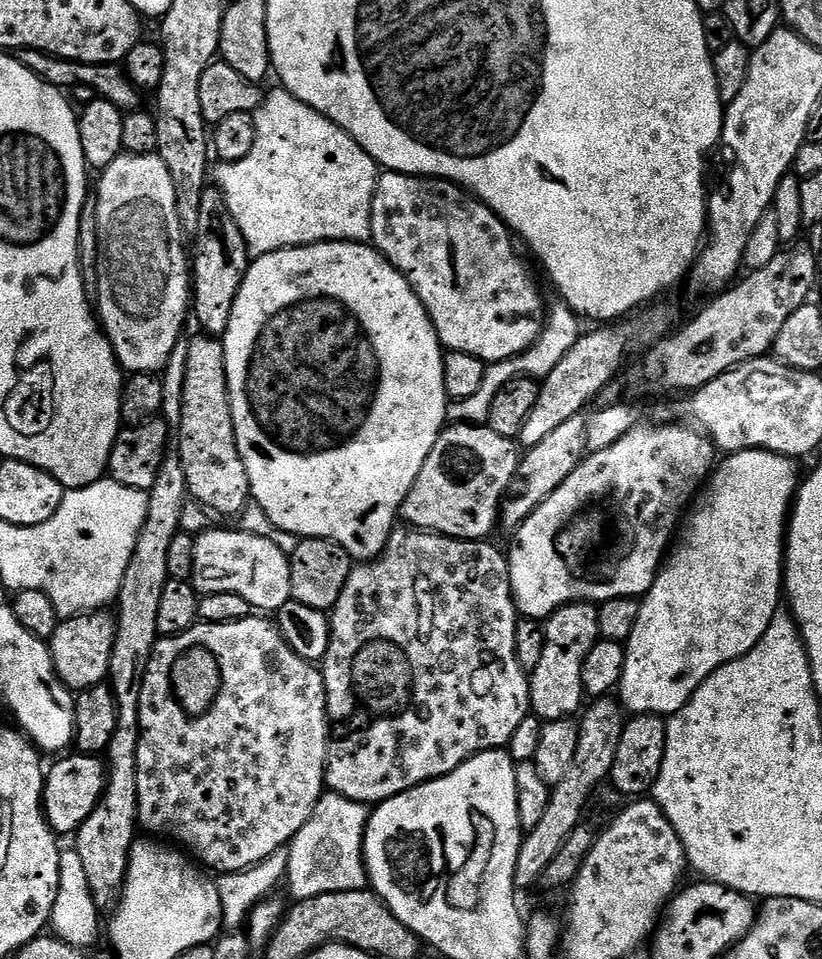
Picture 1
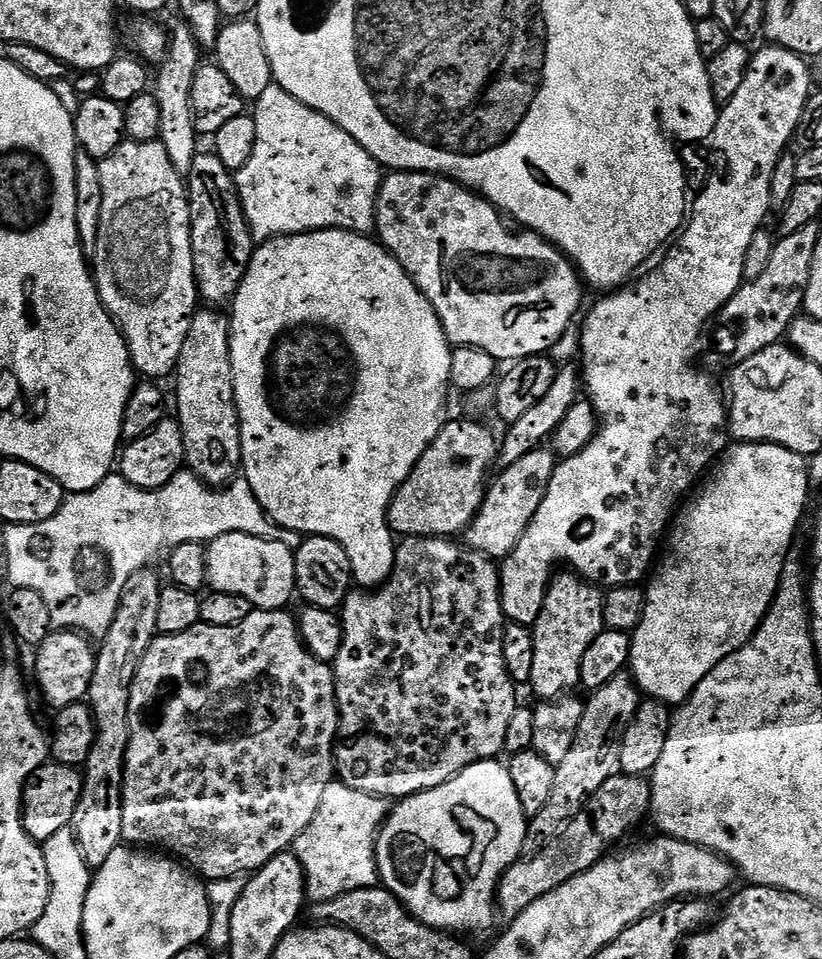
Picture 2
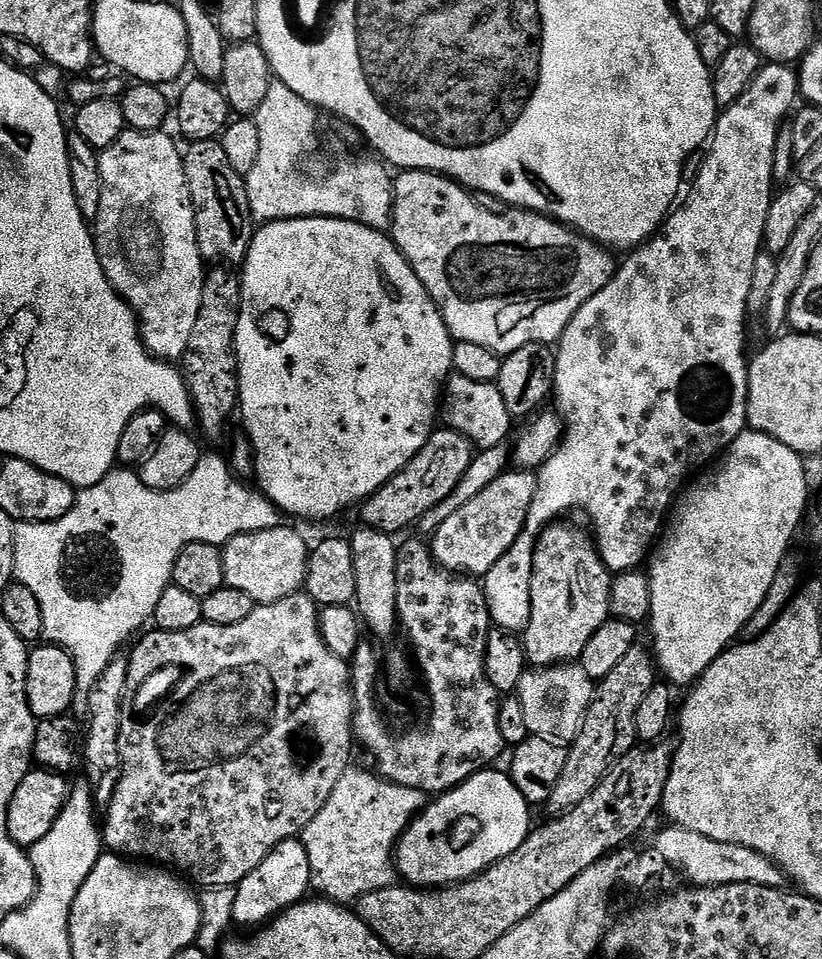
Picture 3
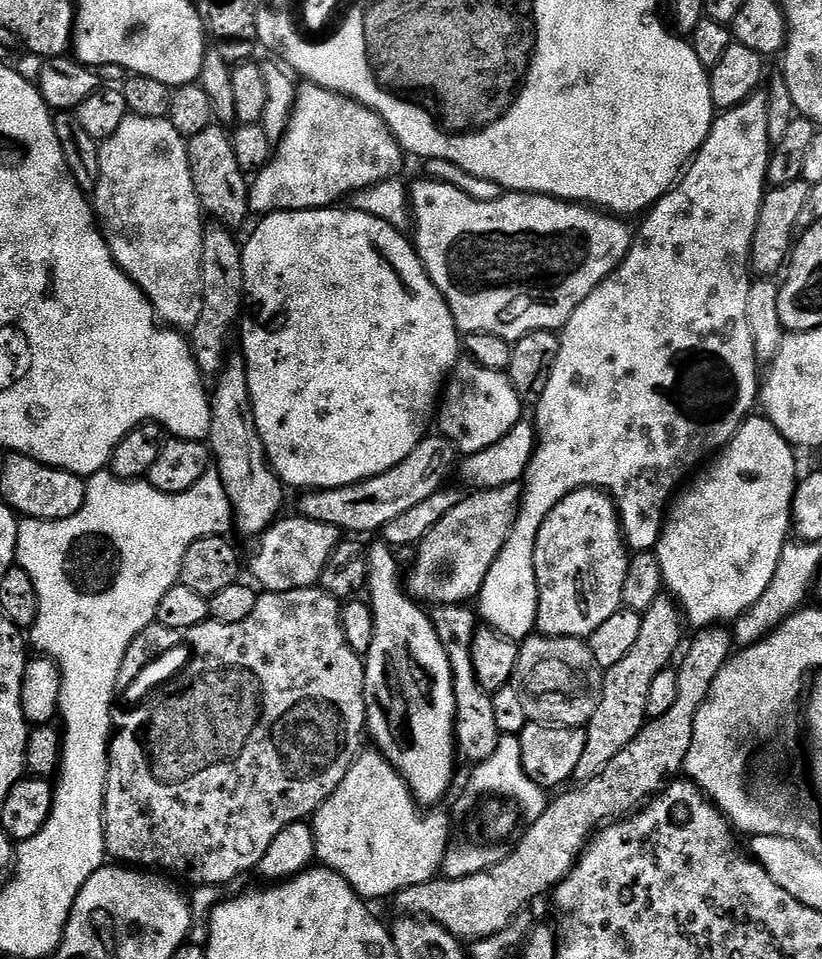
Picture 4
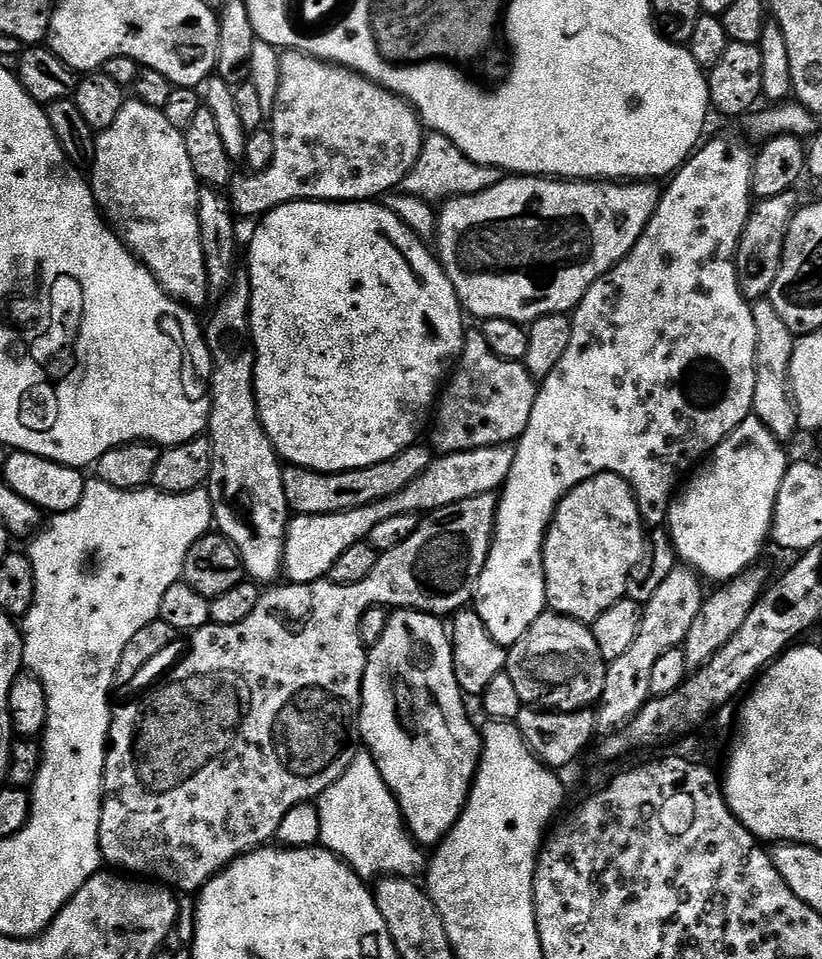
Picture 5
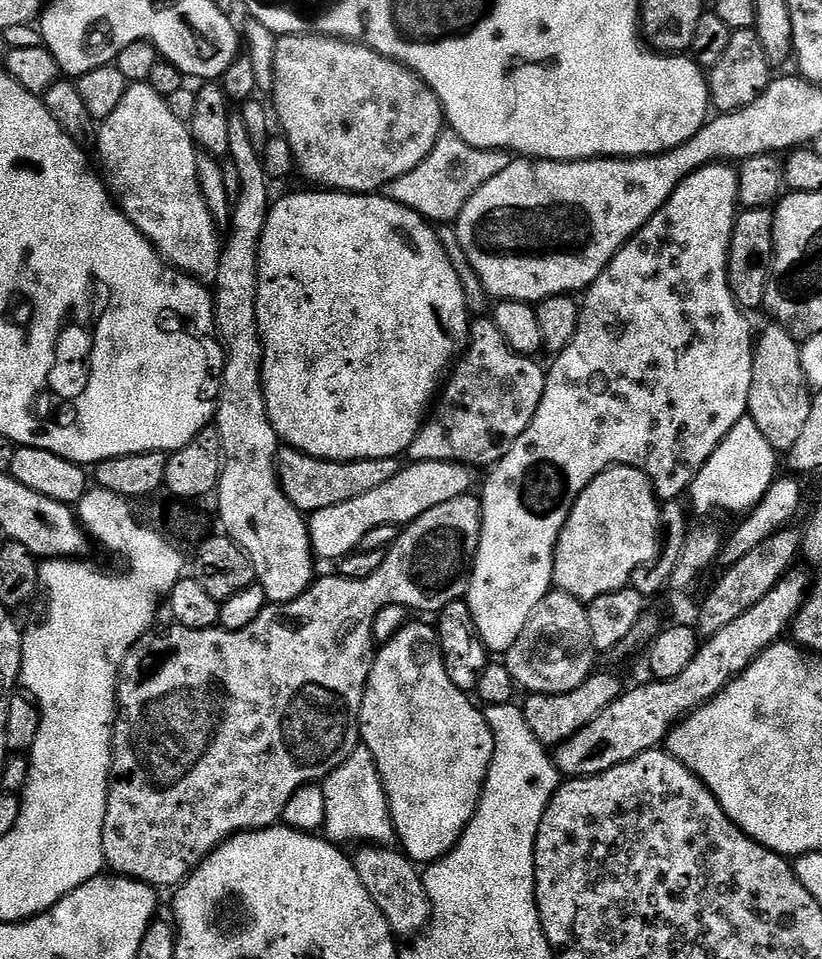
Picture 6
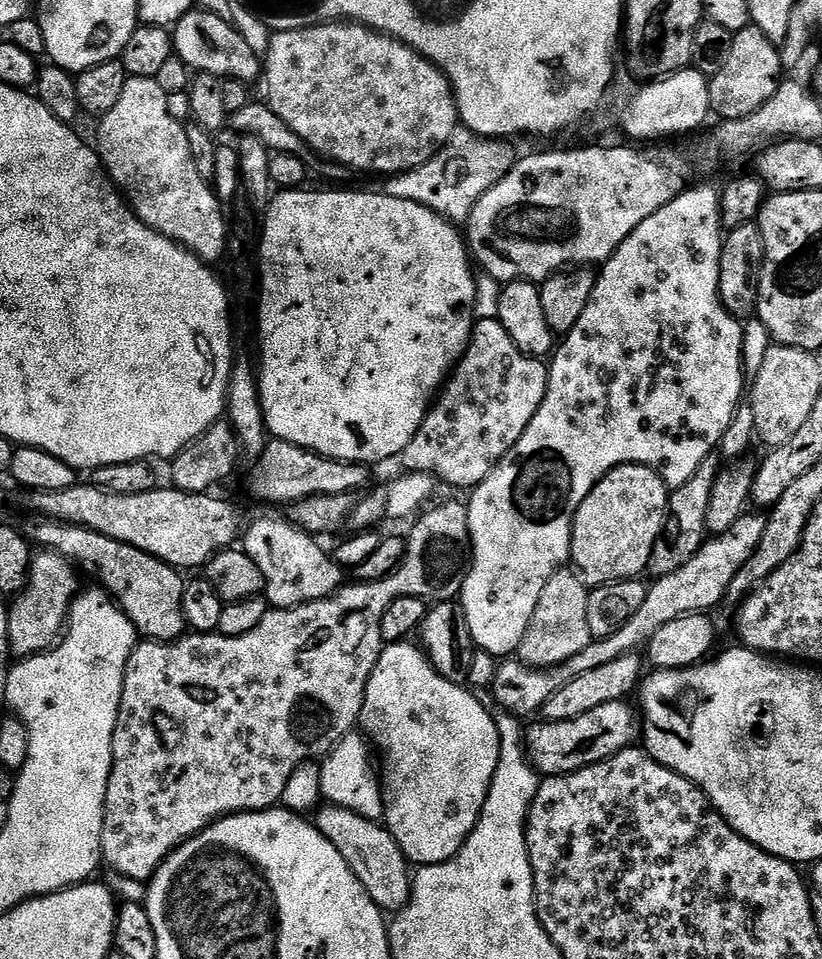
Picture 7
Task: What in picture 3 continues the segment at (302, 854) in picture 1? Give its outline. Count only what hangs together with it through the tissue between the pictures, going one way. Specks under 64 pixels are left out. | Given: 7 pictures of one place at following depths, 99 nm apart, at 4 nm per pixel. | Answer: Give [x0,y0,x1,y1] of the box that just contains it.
[302,766,426,906]

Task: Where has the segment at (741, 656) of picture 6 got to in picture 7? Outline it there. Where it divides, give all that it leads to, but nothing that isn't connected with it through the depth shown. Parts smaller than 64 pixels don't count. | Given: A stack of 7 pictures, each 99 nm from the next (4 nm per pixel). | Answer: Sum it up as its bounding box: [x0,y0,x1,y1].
[526,700,638,777]

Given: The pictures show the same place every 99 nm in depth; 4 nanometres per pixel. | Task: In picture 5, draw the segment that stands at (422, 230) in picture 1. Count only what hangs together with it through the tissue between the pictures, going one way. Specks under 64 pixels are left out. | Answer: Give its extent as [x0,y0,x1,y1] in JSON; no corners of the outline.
[435,175,661,325]

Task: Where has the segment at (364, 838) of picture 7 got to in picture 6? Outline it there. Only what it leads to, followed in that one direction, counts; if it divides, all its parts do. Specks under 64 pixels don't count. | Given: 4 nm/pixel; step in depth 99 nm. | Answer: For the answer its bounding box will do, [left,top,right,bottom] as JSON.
[354,846,432,938]

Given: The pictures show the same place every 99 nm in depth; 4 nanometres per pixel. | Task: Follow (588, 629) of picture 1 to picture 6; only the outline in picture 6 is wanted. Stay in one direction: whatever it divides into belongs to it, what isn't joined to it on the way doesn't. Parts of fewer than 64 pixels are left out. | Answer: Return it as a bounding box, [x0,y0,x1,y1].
[552,464,662,601]

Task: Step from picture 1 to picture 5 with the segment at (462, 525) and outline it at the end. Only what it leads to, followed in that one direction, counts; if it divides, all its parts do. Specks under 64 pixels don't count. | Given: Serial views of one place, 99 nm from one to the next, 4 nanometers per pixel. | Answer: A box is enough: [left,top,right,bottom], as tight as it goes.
[282,447,433,516]

